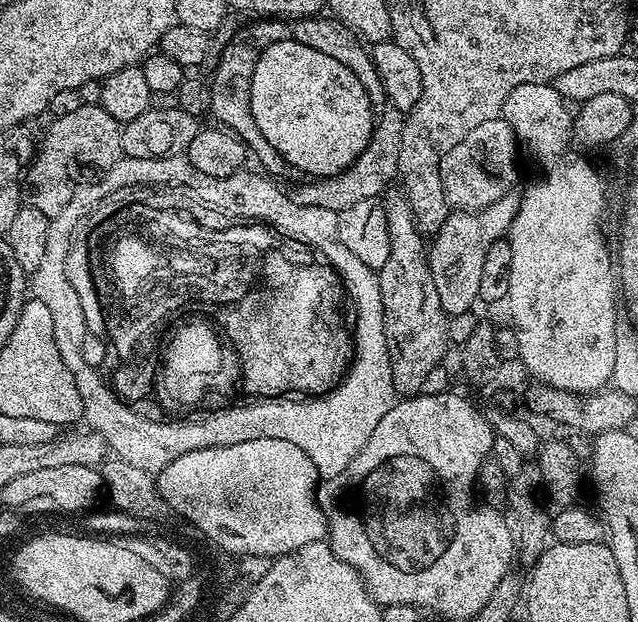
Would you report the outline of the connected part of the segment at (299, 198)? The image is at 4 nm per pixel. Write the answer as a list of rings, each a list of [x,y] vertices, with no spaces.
[[[371,146],[363,150],[360,158],[351,168],[336,176],[327,178],[298,178],[294,184],[295,189],[289,191],[292,202],[300,206],[320,206],[321,209],[332,210],[333,212],[343,212],[349,206],[356,206],[357,202],[362,202],[365,198],[381,197],[390,184],[395,183],[398,176],[398,163],[400,162],[400,150],[397,146],[390,148],[377,148]]]

